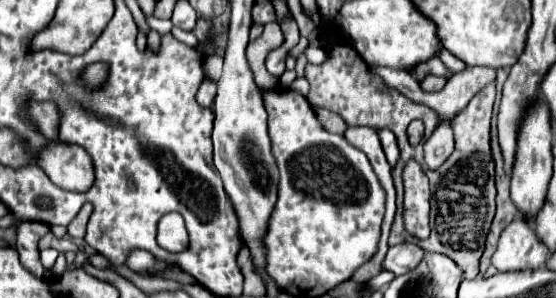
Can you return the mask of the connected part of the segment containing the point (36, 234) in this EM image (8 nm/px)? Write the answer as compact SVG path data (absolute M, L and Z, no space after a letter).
M26 221L18 225L18 239L16 239L16 249L20 253L22 265L38 279L46 277L46 269L40 261L40 251L38 251L38 241L50 231L46 223L36 223L36 221Z

